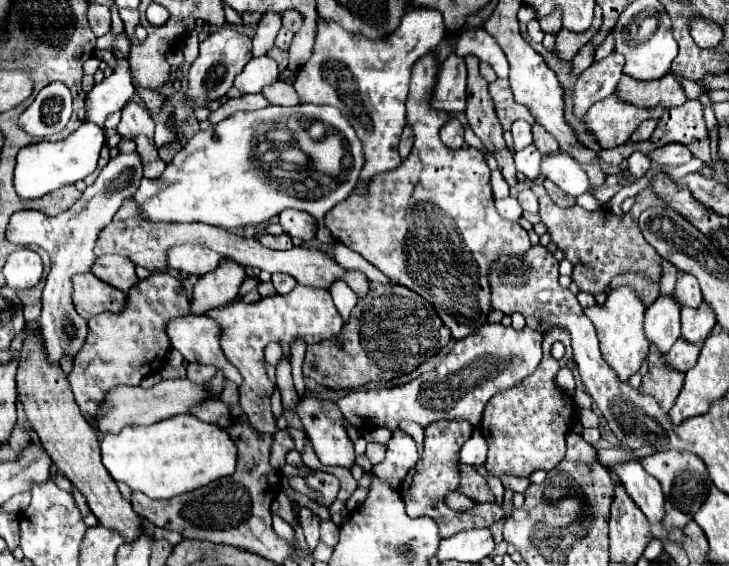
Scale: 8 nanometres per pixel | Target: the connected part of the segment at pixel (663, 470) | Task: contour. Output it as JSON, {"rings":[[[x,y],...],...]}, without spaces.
{"rings":[[[678,450],[656,452],[648,458],[642,458],[640,462],[642,462],[644,470],[648,470],[648,474],[652,474],[662,484],[662,492],[666,498],[666,526],[682,528],[688,520],[692,520],[694,512],[704,502],[708,488],[712,486],[708,480],[708,470],[706,470],[704,462],[694,454],[682,454]]]}

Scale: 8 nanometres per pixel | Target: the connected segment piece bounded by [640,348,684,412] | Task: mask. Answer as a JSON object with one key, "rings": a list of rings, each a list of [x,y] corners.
{"rings":[[[650,348],[648,372],[642,376],[642,384],[640,384],[642,394],[650,394],[652,398],[658,398],[662,410],[668,412],[676,402],[682,384],[684,384],[684,374],[666,368],[662,364],[662,354],[656,348]]]}

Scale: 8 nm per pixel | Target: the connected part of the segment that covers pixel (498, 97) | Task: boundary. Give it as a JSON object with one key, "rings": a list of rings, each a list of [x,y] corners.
{"rings":[[[496,80],[490,84],[490,96],[494,100],[494,110],[496,110],[496,116],[502,124],[504,130],[510,130],[512,122],[514,120],[526,120],[530,124],[534,124],[534,118],[532,114],[526,110],[526,106],[520,106],[516,104],[516,100],[512,98],[512,90],[508,86],[506,80]]]}

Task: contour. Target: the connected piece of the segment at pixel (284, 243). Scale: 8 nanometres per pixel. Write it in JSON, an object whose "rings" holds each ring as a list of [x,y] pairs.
{"rings":[[[280,234],[280,236],[262,236],[260,242],[266,246],[266,248],[272,248],[272,250],[290,250],[292,248],[292,240],[288,234]]]}

